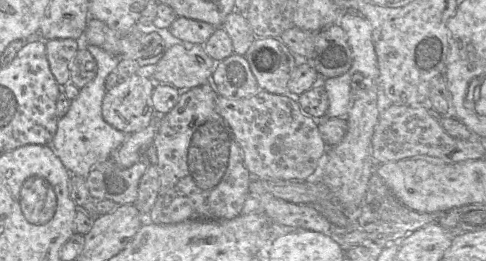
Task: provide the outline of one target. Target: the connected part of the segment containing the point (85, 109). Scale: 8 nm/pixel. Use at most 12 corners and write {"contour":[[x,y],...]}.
{"contour":[[82,40],[96,76],[59,118],[51,147],[87,179],[128,134],[102,116],[120,58]]}

